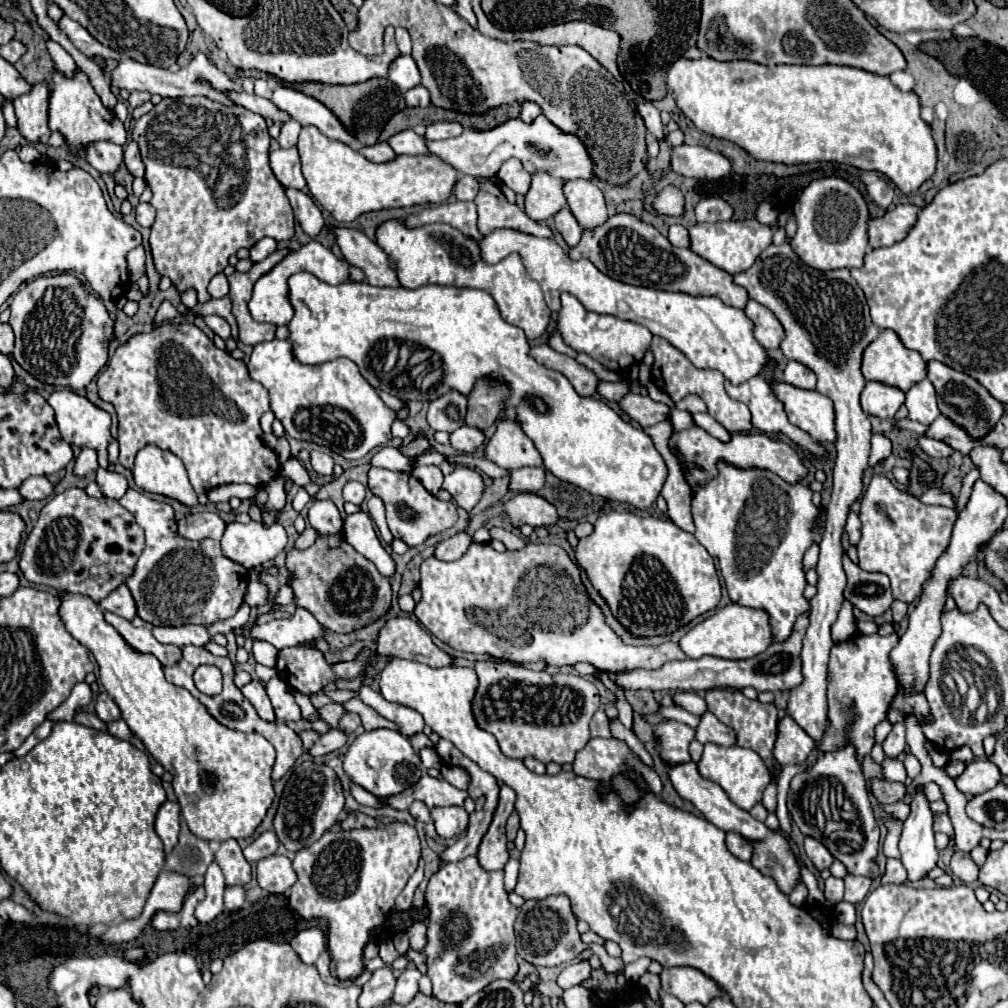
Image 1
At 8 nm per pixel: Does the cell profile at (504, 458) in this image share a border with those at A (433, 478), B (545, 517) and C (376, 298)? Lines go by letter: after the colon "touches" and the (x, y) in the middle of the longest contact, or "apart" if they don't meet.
A: apart
B: apart
C: touches (527, 437)

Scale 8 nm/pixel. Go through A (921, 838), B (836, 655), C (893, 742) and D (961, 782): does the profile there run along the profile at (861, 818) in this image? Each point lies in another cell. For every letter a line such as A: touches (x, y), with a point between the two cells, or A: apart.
A: apart
B: touches (843, 746)
C: apart
D: apart

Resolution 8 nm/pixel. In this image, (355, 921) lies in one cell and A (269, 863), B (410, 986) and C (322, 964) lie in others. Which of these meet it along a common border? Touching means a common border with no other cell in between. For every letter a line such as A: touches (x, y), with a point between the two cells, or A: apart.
A: touches (296, 876)
B: apart
C: touches (330, 958)

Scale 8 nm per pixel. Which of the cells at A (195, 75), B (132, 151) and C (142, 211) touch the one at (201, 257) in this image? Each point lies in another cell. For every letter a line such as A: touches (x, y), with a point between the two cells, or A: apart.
A: touches (202, 96)
B: touches (140, 154)
C: touches (155, 212)

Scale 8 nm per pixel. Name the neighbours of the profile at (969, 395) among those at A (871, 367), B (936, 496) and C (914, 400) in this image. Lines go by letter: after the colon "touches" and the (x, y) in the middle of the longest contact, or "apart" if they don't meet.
A: touches (926, 368)
B: apart
C: touches (935, 393)

